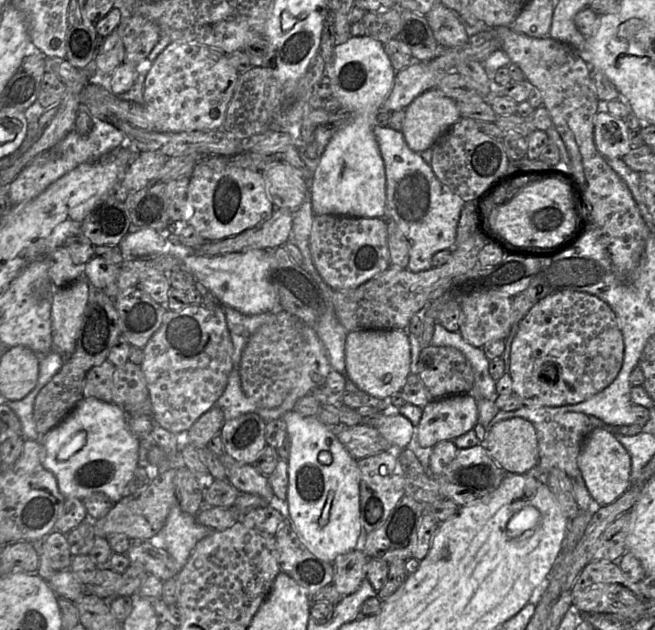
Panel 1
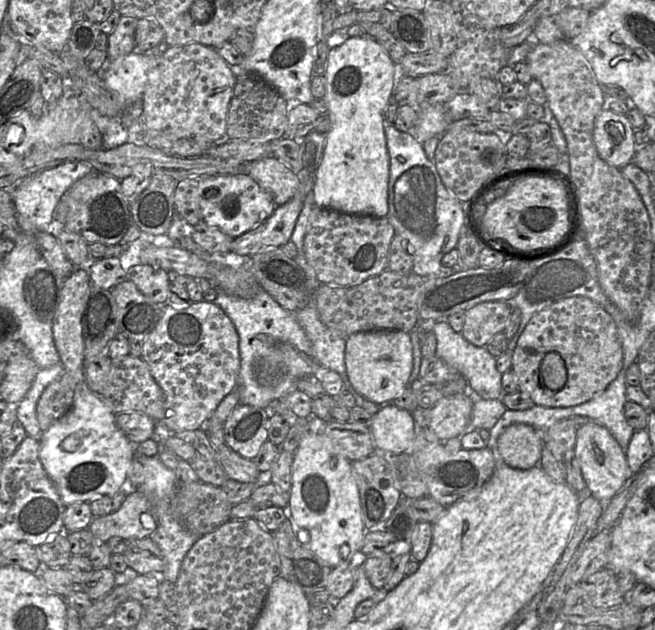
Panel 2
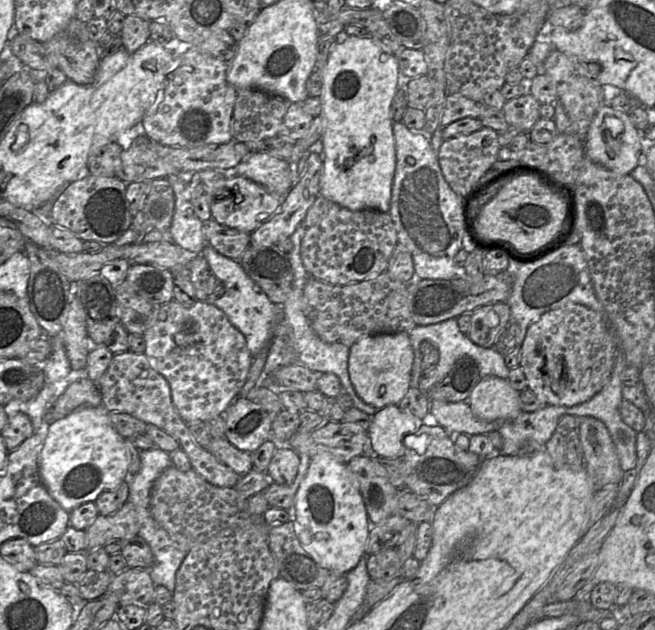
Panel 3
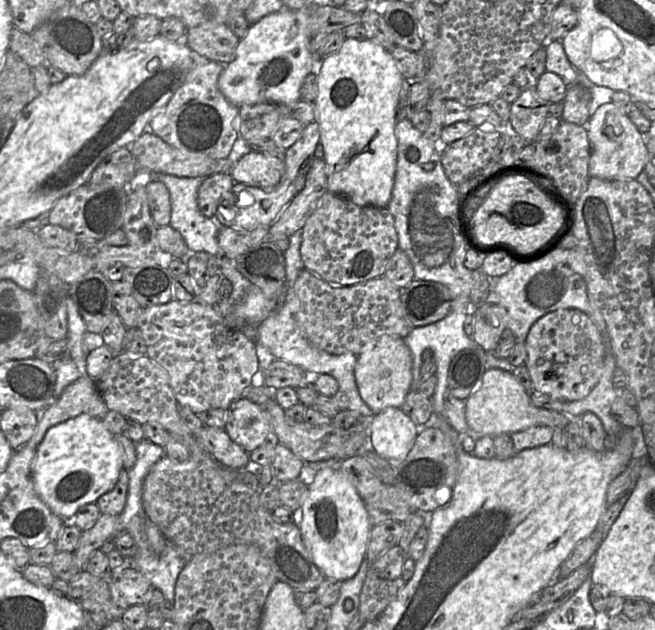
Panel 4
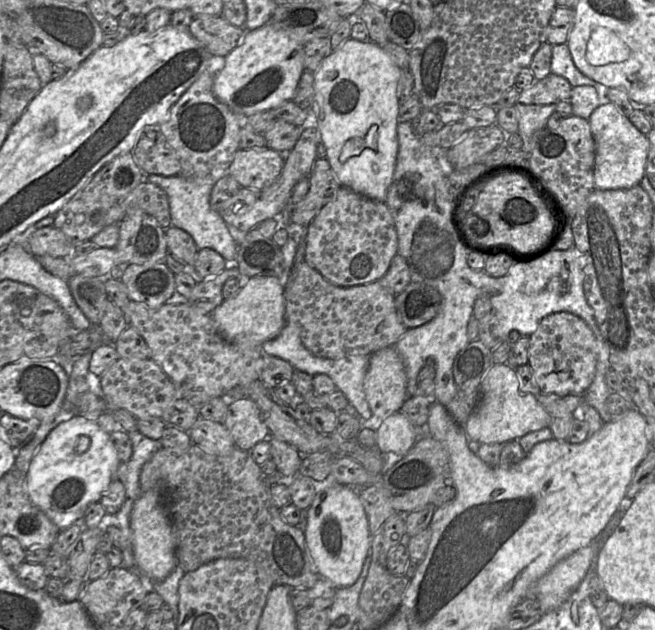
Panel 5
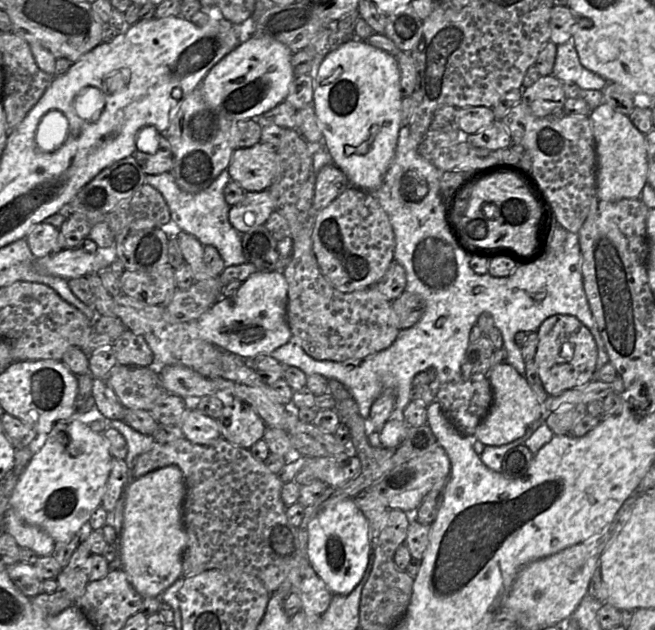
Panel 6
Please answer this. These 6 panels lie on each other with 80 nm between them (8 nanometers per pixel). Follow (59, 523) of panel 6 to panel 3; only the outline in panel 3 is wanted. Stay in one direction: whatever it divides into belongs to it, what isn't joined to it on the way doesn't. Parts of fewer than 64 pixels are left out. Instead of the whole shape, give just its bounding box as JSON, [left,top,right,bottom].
[39,405,130,511]

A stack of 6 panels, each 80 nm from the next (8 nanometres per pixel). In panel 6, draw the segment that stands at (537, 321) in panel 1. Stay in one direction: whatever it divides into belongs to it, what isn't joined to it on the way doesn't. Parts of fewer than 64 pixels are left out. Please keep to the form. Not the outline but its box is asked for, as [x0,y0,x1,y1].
[533,314,597,396]

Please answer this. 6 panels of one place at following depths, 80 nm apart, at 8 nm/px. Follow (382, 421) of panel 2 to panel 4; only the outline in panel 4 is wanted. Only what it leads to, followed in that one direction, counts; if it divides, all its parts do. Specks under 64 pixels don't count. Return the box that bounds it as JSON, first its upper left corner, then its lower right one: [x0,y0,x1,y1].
[370,407,417,461]

